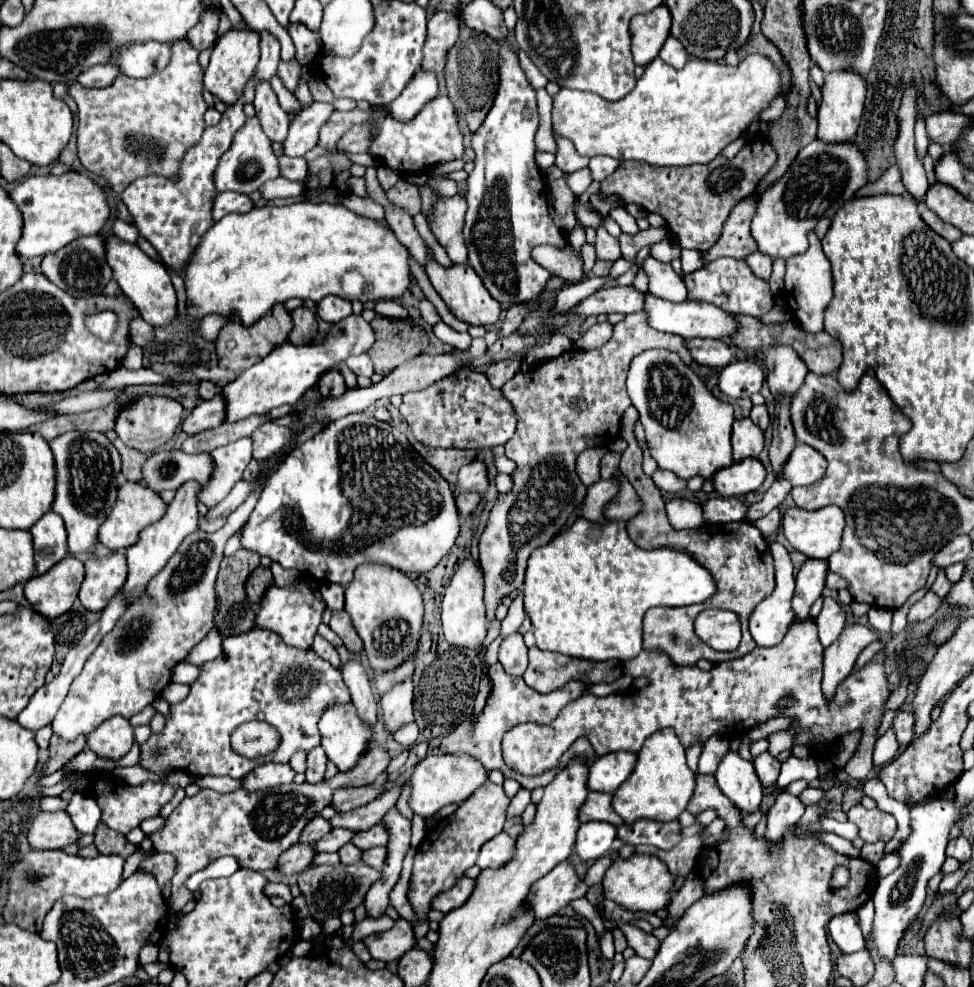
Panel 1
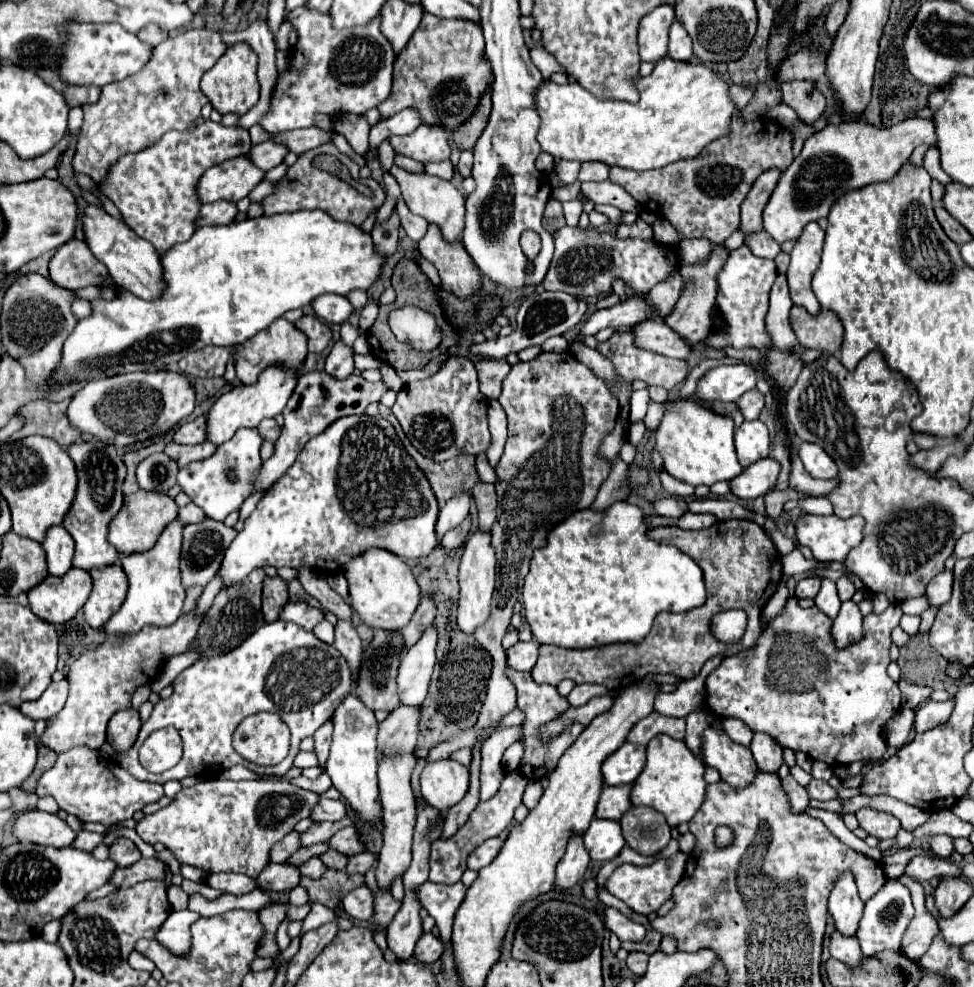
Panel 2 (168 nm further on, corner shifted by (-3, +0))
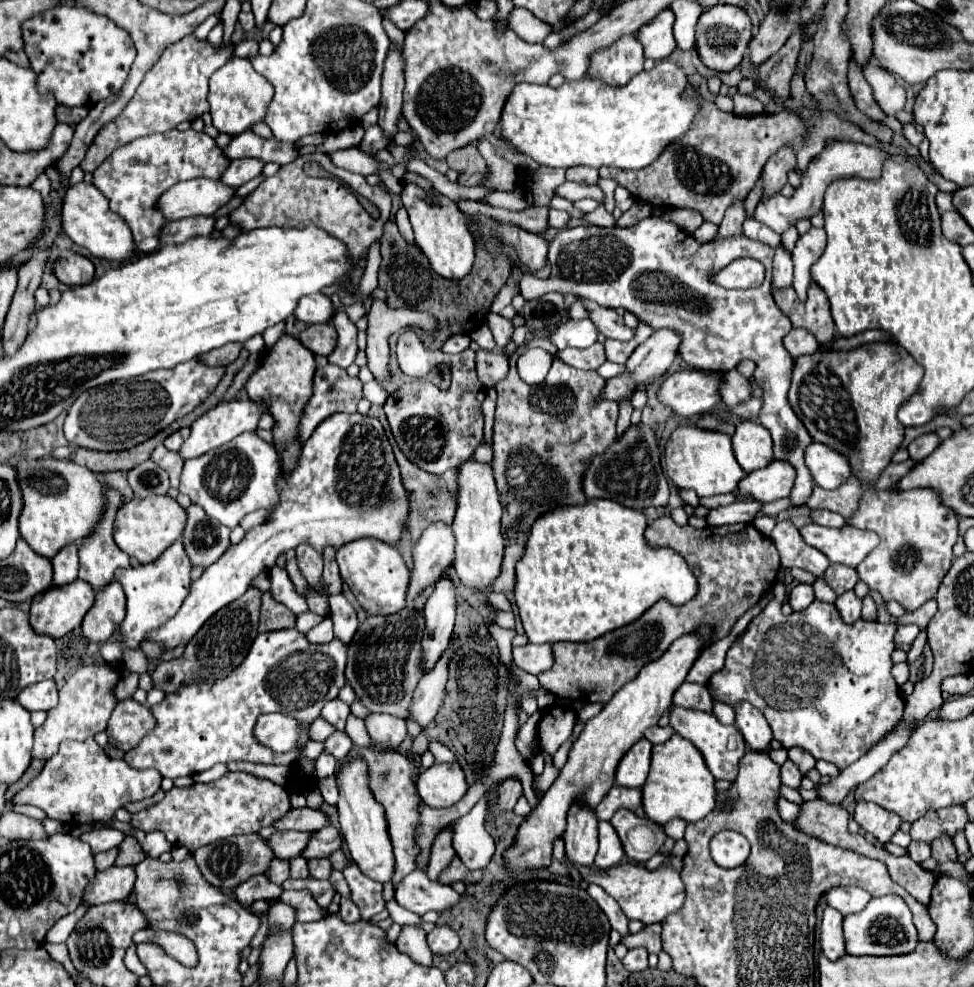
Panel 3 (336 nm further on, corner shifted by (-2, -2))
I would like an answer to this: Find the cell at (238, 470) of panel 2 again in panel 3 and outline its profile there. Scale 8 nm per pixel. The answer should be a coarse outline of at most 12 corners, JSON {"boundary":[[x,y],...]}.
{"boundary":[[256,432],[184,462],[180,492],[224,526],[278,504]]}

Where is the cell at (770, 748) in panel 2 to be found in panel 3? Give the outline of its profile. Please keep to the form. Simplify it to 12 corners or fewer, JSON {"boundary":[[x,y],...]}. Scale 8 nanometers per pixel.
{"boundary":[[736,706],[736,726],[750,750],[770,752],[774,736],[762,712]]}

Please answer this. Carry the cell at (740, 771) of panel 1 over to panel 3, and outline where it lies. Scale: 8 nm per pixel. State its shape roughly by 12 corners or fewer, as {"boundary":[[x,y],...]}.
{"boundary":[[672,708],[670,726],[706,756],[716,778],[734,780],[748,752],[714,714]]}

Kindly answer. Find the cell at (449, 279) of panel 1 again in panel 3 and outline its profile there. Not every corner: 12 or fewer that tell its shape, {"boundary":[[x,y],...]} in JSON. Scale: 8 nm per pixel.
{"boundary":[[404,186],[416,244],[434,272],[462,280],[474,238],[456,202]]}

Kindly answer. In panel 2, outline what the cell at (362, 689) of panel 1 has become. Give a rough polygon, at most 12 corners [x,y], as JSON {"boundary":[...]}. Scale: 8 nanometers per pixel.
{"boundary":[[337,620],[333,646],[359,668],[361,638],[351,620]]}

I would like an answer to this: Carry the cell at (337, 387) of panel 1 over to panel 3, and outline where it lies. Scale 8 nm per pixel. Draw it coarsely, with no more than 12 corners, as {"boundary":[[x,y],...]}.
{"boundary":[[338,310],[332,326],[338,344],[328,362],[348,368],[356,358],[356,326]]}

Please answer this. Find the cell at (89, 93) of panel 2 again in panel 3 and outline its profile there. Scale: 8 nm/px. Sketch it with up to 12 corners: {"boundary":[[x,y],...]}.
{"boundary":[[56,108],[58,122],[80,122],[88,116],[90,108]]}

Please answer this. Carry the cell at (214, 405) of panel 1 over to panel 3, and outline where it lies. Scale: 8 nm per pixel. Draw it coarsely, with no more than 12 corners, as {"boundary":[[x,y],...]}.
{"boundary":[[180,428],[164,440],[168,450],[180,450],[190,428]]}

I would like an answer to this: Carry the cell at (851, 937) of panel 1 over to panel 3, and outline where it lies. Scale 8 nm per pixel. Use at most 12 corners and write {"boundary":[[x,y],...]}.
{"boundary":[[862,888],[828,890],[828,906],[846,916],[864,910],[872,896]]}

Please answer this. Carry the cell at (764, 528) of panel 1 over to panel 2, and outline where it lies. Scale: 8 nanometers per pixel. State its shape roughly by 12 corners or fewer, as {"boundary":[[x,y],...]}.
{"boundary":[[807,497],[787,501],[784,510],[801,506],[804,512],[815,515],[833,514],[825,497]]}

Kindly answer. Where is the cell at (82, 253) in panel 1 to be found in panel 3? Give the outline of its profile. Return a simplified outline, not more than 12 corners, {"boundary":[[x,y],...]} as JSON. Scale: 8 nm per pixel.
{"boundary":[[74,250],[54,262],[54,274],[66,286],[94,280],[94,264]]}

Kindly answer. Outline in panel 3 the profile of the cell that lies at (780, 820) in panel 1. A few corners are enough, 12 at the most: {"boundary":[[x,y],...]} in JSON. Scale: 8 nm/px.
{"boundary":[[788,760],[782,766],[782,784],[798,790],[798,766]]}

